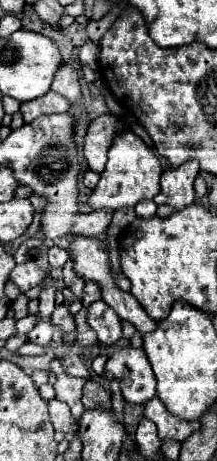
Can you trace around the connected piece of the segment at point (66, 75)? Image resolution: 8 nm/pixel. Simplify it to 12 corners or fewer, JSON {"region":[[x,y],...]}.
{"region":[[71,60],[55,72],[51,90],[77,102],[79,76]]}

